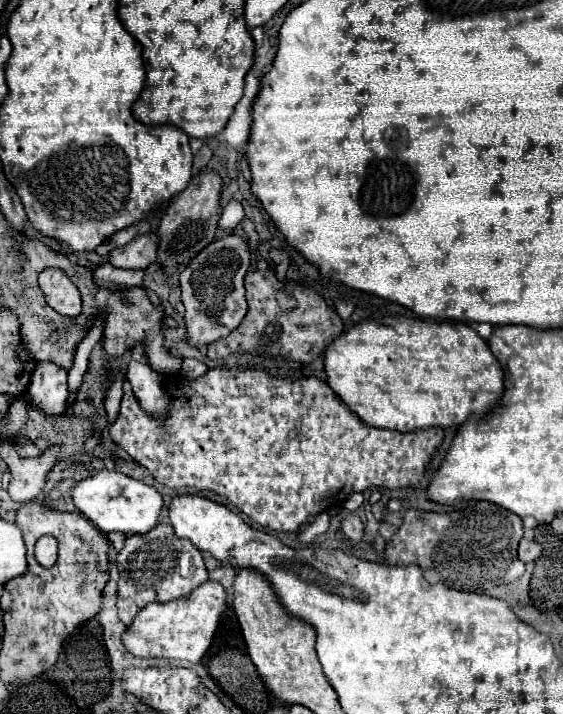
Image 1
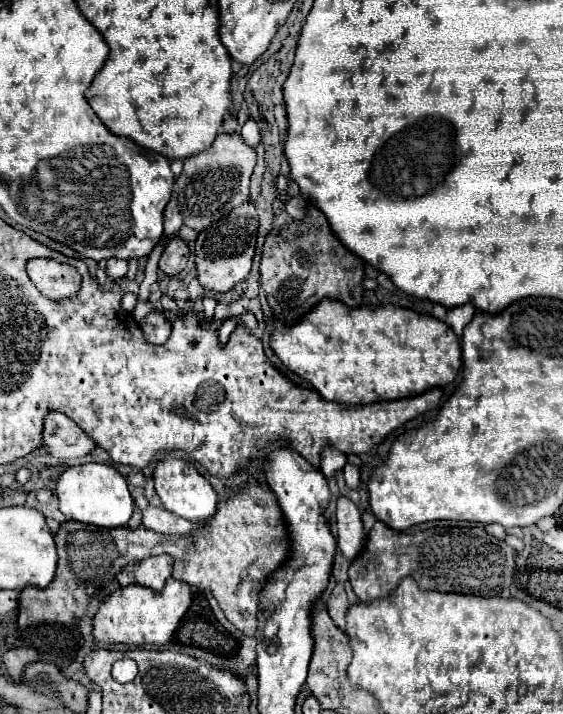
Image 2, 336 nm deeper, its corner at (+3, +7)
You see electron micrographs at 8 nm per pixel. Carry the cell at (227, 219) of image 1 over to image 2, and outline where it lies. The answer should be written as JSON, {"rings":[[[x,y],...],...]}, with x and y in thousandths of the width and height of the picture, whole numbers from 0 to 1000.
{"rings":[[[440,167],[433,175],[430,175],[430,192],[437,200],[444,200],[448,206],[455,206],[462,200],[462,183],[458,183],[458,175],[451,167]]]}

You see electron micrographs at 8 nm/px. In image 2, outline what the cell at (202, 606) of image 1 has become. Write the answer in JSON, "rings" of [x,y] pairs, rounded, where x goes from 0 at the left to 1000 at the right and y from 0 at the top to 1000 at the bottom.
{"rings":[[[298,811],[288,828],[270,828],[252,819],[217,822],[181,839],[167,867],[163,867],[163,892],[174,901],[220,901],[220,903],[291,903],[306,895],[316,881],[316,870],[334,856],[341,842],[341,822],[320,817],[316,811]]]}

